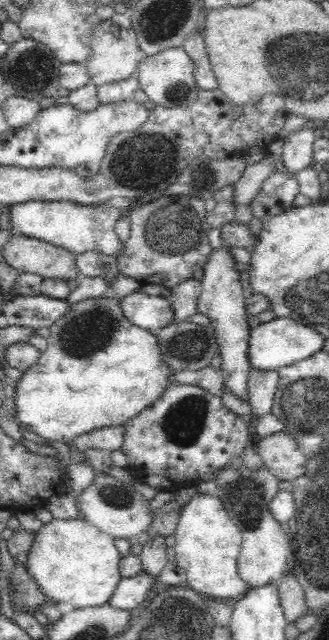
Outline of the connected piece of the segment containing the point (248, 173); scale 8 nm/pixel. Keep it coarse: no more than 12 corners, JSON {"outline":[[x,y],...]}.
{"outline":[[271,154],[243,170],[234,187],[235,208],[255,199],[271,176]]}

